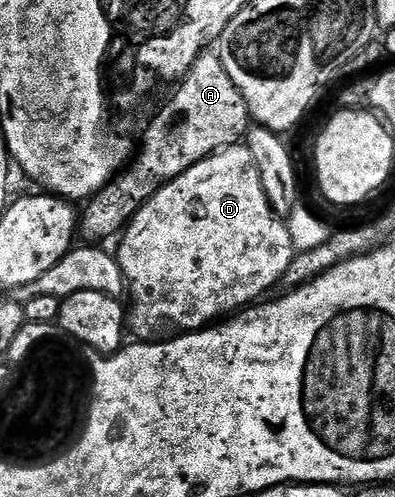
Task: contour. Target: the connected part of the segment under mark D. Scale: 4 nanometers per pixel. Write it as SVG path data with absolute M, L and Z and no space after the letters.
M245 145L237 147L226 147L224 151L218 151L211 155L205 161L193 165L185 173L178 175L173 181L164 183L159 188L158 193L153 198L148 199L143 207L131 218L125 230L122 232L123 240L119 243L117 258L119 268L123 274L125 284L126 298L131 298L131 304L128 302L125 307L125 323L135 334L134 338L139 341L151 341L162 331L171 331L179 333L190 333L192 331L204 330L208 325L238 312L240 309L246 309L256 301L264 298L263 291L271 291L277 288L283 282L283 274L289 269L289 265L296 257L296 249L293 241L290 239L290 229L284 220L276 215L275 210L269 205L269 197L265 197L265 185L261 185L261 173L253 161L253 153Z

